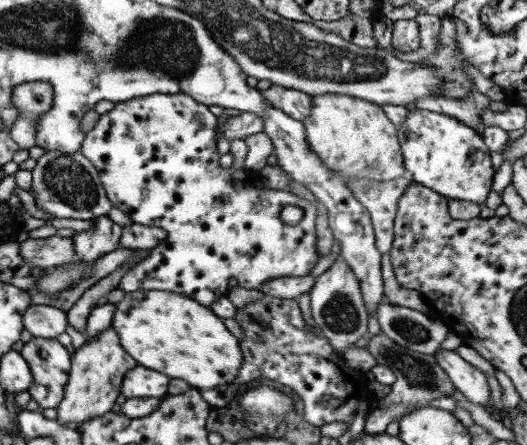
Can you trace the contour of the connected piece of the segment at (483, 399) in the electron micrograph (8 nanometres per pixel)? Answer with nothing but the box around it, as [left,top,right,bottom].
[435,348,491,407]

